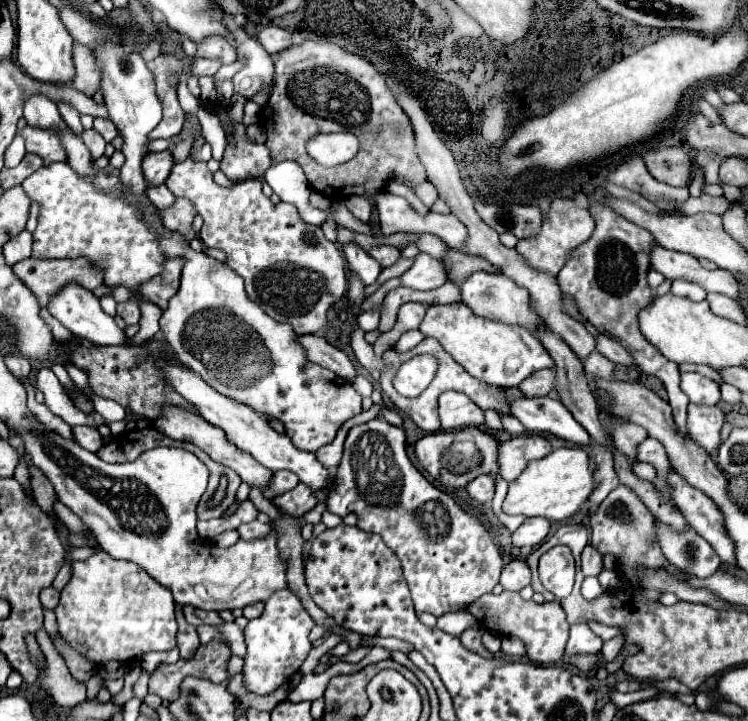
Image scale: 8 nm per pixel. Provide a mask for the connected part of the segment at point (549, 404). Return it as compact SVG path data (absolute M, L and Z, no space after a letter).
M551 397L521 399L519 403L515 403L515 407L511 407L511 411L527 429L539 435L553 435L557 439L581 447L593 445L591 435L573 419L571 411L567 411L567 407L563 407L559 399Z

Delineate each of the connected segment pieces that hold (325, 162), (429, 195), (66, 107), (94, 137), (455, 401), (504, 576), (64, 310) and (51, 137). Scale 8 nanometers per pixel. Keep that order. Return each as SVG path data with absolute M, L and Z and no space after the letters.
M347 131L343 133L317 133L307 141L307 153L323 167L347 163L357 155L359 139Z
M429 181L421 183L421 185L415 189L415 193L417 193L417 197L419 197L427 207L431 207L431 205L437 201L437 191L435 191L435 187L431 187Z
M57 103L59 105L59 111L61 111L61 117L63 117L63 121L71 127L71 131L73 133L81 133L83 131L83 125L81 125L81 115L79 115L79 111L73 107L73 105L69 105L69 103Z
M89 129L89 131L83 131L81 135L79 135L81 139L83 139L83 143L87 145L87 149L91 151L91 155L93 155L93 159L99 159L101 155L103 155L103 151L105 151L105 139L95 131L95 129Z
M445 391L439 397L439 419L445 431L485 425L483 409L479 409L467 395L459 391Z
M523 559L509 561L501 571L501 585L505 591L521 591L531 583L531 571Z
M67 283L63 285L47 303L47 311L61 323L65 325L73 335L81 337L81 339L89 339L97 345L125 345L125 331L117 327L117 323L113 321L111 315L107 315L101 305L99 299L93 295L93 291L81 287L79 283Z
M25 127L19 131L19 135L23 135L25 145L27 145L27 153L35 153L43 159L45 165L57 163L57 161L65 161L65 151L61 147L61 141L57 137L55 131L49 129L39 129L39 127Z

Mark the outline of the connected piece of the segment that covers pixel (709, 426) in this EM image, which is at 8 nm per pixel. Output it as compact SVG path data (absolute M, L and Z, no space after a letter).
M689 403L687 409L687 433L709 453L721 445L721 427L723 427L723 411L719 407L695 405Z

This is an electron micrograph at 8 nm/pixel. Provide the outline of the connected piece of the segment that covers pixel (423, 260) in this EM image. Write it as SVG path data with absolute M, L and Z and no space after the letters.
M419 253L415 257L415 265L401 275L403 287L413 287L419 291L429 291L433 289L433 285L441 287L445 281L447 281L447 275L443 271L443 265L427 253Z

